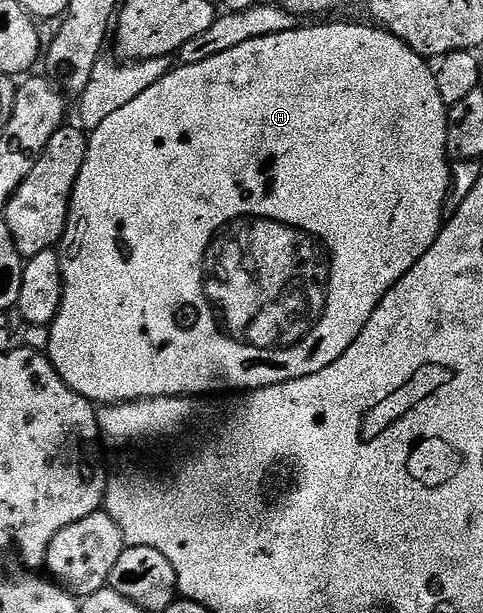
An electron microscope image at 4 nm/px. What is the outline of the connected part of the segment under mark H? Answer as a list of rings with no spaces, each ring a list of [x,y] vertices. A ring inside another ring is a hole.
[[[309,23],[309,24],[306,24],[306,25],[309,25],[309,26],[307,26],[307,27],[306,27],[306,29],[304,29],[304,27],[298,27],[298,28],[296,28],[296,29],[292,29],[292,30],[291,30],[291,31],[283,31],[283,32],[282,32],[282,33],[280,33],[280,34],[279,34],[279,35],[267,35],[267,36],[266,36],[266,37],[260,37],[260,38],[259,38],[259,39],[251,39],[251,40],[250,40],[250,41],[248,41],[248,42],[247,42],[247,43],[239,43],[239,47],[231,47],[231,51],[223,51],[223,52],[222,52],[222,53],[220,53],[220,54],[219,54],[219,55],[215,55],[215,56],[214,56],[214,57],[212,57],[212,58],[211,58],[211,59],[203,59],[203,63],[191,63],[191,64],[190,64],[190,65],[183,65],[183,64],[178,64],[178,65],[177,65],[177,66],[176,66],[176,67],[173,67],[173,68],[170,68],[170,70],[169,70],[169,74],[167,74],[167,76],[166,76],[166,77],[164,77],[164,78],[163,78],[163,79],[159,79],[159,83],[155,83],[155,84],[154,84],[154,85],[152,85],[152,86],[151,86],[151,87],[147,87],[147,91],[143,91],[143,95],[139,95],[139,99],[131,99],[131,103],[127,103],[127,107],[123,107],[123,108],[121,108],[121,109],[120,109],[120,110],[119,110],[119,111],[115,111],[115,112],[113,112],[113,113],[112,113],[112,114],[111,114],[111,116],[110,116],[110,117],[108,117],[108,119],[103,119],[103,123],[99,123],[99,127],[98,127],[98,128],[97,128],[97,129],[94,129],[94,130],[92,130],[92,132],[90,132],[90,133],[89,133],[89,134],[88,134],[88,138],[89,138],[89,150],[88,150],[88,151],[87,151],[87,155],[86,155],[86,156],[85,156],[85,162],[84,162],[84,163],[83,163],[83,171],[79,171],[79,179],[78,179],[78,180],[77,180],[77,182],[76,182],[76,183],[75,183],[75,187],[74,187],[74,188],[73,188],[73,198],[72,198],[72,199],[71,199],[71,203],[70,203],[70,204],[69,204],[69,218],[68,218],[68,219],[67,219],[67,227],[66,227],[66,228],[65,228],[65,234],[64,234],[64,235],[63,235],[63,236],[61,236],[61,243],[60,243],[60,246],[59,246],[59,252],[60,252],[60,255],[61,255],[61,277],[62,277],[62,278],[63,278],[63,280],[64,280],[64,281],[65,281],[65,286],[64,286],[64,287],[63,287],[63,299],[62,299],[62,300],[61,300],[61,306],[60,306],[60,307],[59,307],[59,311],[58,311],[58,312],[57,312],[57,317],[56,317],[56,319],[54,319],[54,320],[53,320],[53,324],[52,324],[52,325],[50,325],[50,326],[48,326],[48,329],[47,329],[47,333],[49,333],[49,349],[48,349],[48,348],[47,348],[47,356],[48,356],[48,359],[49,359],[49,361],[50,361],[50,362],[51,362],[51,363],[52,363],[52,365],[53,365],[53,366],[54,366],[54,367],[55,367],[55,371],[56,371],[56,372],[57,372],[57,374],[58,374],[58,375],[59,375],[59,376],[61,376],[61,378],[62,378],[62,379],[63,379],[63,383],[67,383],[67,387],[71,387],[71,388],[72,388],[72,389],[73,389],[73,390],[75,390],[75,391],[76,391],[76,392],[77,392],[77,393],[78,393],[78,394],[79,394],[79,395],[83,395],[83,396],[84,396],[84,397],[85,397],[85,398],[87,398],[87,399],[88,399],[88,401],[92,401],[92,402],[94,402],[94,403],[96,403],[96,404],[97,404],[97,405],[98,405],[98,406],[101,406],[101,407],[104,407],[104,406],[106,406],[106,405],[121,405],[121,404],[123,404],[123,403],[124,403],[124,402],[125,402],[125,401],[146,401],[146,400],[147,400],[147,399],[155,399],[155,398],[156,398],[156,397],[192,397],[192,398],[194,398],[194,399],[197,399],[197,398],[200,398],[200,397],[201,397],[201,396],[202,396],[202,395],[201,395],[201,394],[200,394],[200,393],[217,393],[217,392],[219,392],[219,391],[220,391],[220,389],[237,389],[237,390],[233,390],[233,391],[248,391],[248,390],[250,390],[250,389],[262,389],[262,388],[263,388],[263,387],[271,387],[271,386],[272,386],[272,385],[274,385],[274,384],[275,384],[275,383],[287,383],[287,382],[288,382],[288,381],[294,381],[294,380],[295,380],[295,379],[303,379],[303,378],[304,378],[304,377],[306,377],[306,376],[307,376],[307,375],[315,375],[315,371],[323,371],[323,367],[331,367],[331,363],[335,363],[335,362],[336,362],[336,361],[338,361],[338,360],[339,360],[339,359],[340,359],[340,357],[341,357],[341,356],[342,356],[342,355],[343,355],[343,354],[345,354],[345,352],[346,352],[346,351],[347,351],[347,347],[351,347],[351,343],[355,343],[355,339],[359,339],[359,335],[360,335],[360,334],[361,334],[361,332],[362,332],[362,331],[363,331],[363,327],[367,327],[367,319],[371,319],[371,315],[375,315],[375,307],[379,307],[379,303],[380,303],[380,302],[381,302],[381,300],[382,300],[382,299],[383,299],[383,295],[387,295],[387,291],[391,291],[391,287],[395,287],[395,283],[399,283],[399,279],[403,279],[403,275],[407,275],[407,271],[411,271],[411,267],[415,267],[415,263],[419,263],[419,259],[423,259],[423,255],[424,255],[424,254],[425,254],[425,253],[426,253],[426,251],[427,251],[427,250],[429,250],[429,248],[430,248],[430,247],[431,247],[431,246],[433,246],[433,244],[434,244],[434,243],[435,243],[435,239],[436,239],[436,238],[437,238],[437,236],[439,236],[439,235],[440,235],[440,234],[441,234],[441,227],[442,227],[442,224],[443,224],[443,214],[444,214],[444,213],[445,213],[445,198],[446,198],[446,197],[448,197],[448,196],[449,196],[449,187],[450,187],[450,184],[451,184],[451,158],[450,158],[450,156],[449,156],[449,154],[448,154],[448,153],[447,153],[447,135],[448,135],[448,134],[449,134],[449,109],[448,109],[448,108],[447,108],[447,107],[446,107],[446,106],[445,106],[445,104],[444,104],[444,103],[443,103],[443,99],[442,99],[442,98],[441,98],[441,96],[440,96],[440,95],[439,95],[439,87],[438,87],[438,86],[437,86],[437,79],[436,79],[436,76],[435,76],[435,73],[434,73],[434,70],[433,70],[433,69],[432,69],[432,68],[431,68],[431,65],[430,65],[430,62],[429,62],[429,61],[428,61],[428,60],[426,60],[426,58],[423,58],[423,57],[421,57],[421,56],[419,56],[419,55],[418,55],[418,54],[417,54],[417,52],[416,52],[416,51],[415,51],[415,50],[414,50],[414,49],[413,49],[413,48],[411,48],[411,47],[410,47],[410,46],[409,46],[409,45],[406,45],[406,44],[405,44],[405,42],[403,42],[403,41],[401,41],[401,40],[400,40],[400,39],[398,39],[398,37],[396,37],[396,36],[395,36],[395,35],[394,35],[394,33],[391,33],[391,32],[388,32],[388,31],[386,31],[386,30],[384,30],[384,29],[382,29],[382,28],[380,28],[380,27],[374,27],[374,26],[373,26],[373,25],[372,25],[372,24],[369,24],[369,25],[370,25],[370,26],[369,26],[369,25],[321,25],[321,24],[325,24],[325,23]]]

